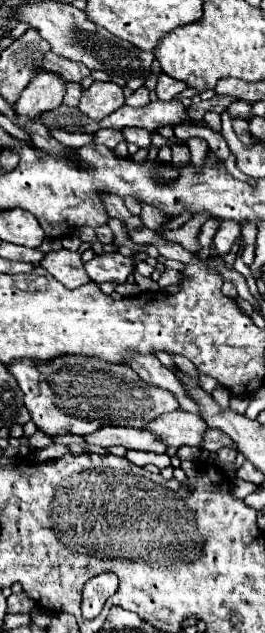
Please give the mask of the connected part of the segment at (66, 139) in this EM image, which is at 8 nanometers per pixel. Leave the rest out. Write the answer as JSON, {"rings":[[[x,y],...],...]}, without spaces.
{"rings":[[[58,130],[58,134],[52,134],[52,136],[66,148],[78,148],[82,144],[94,142],[94,134],[70,134],[66,130]]]}

